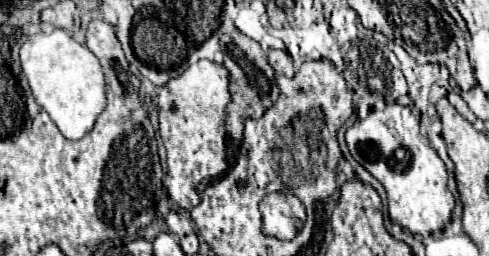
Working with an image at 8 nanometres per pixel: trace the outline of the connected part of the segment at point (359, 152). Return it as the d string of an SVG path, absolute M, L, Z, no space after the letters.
M393 103L391 107L385 107L383 111L373 111L367 119L357 121L353 127L347 129L347 145L351 155L385 187L387 191L387 203L389 203L389 217L393 223L399 223L401 227L409 229L411 233L419 235L431 235L433 231L439 231L445 227L445 223L451 219L455 197L447 187L447 169L437 151L429 145L429 139L421 135L419 131L419 117L409 107Z

